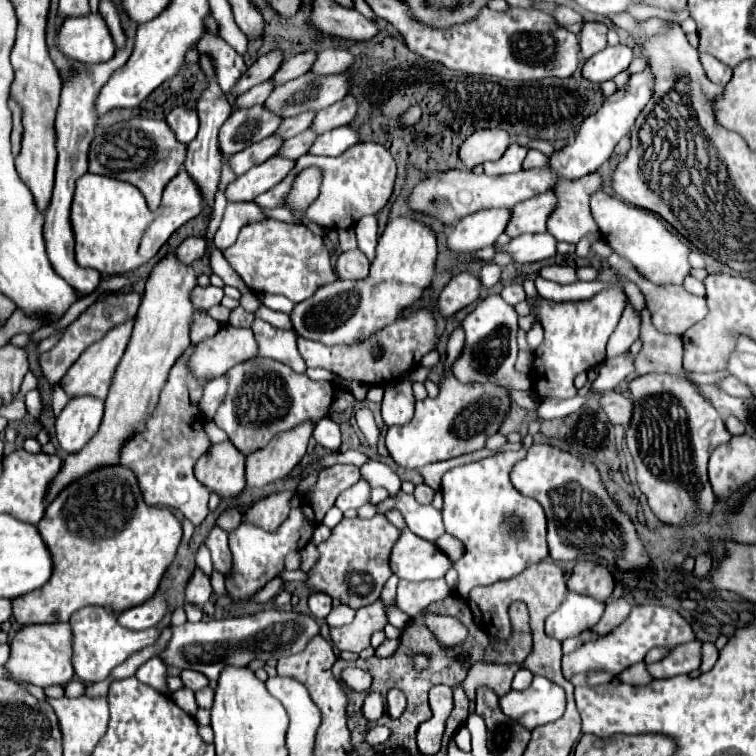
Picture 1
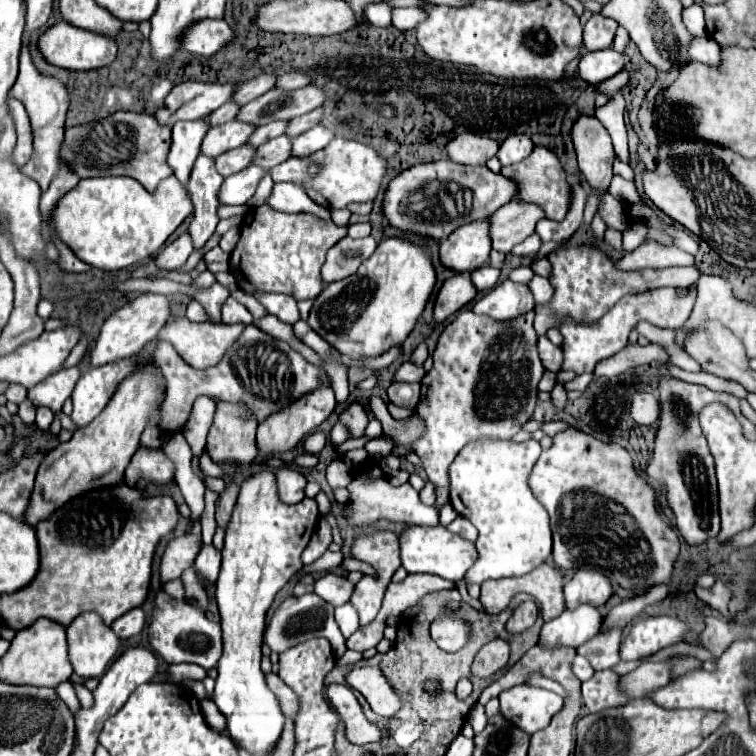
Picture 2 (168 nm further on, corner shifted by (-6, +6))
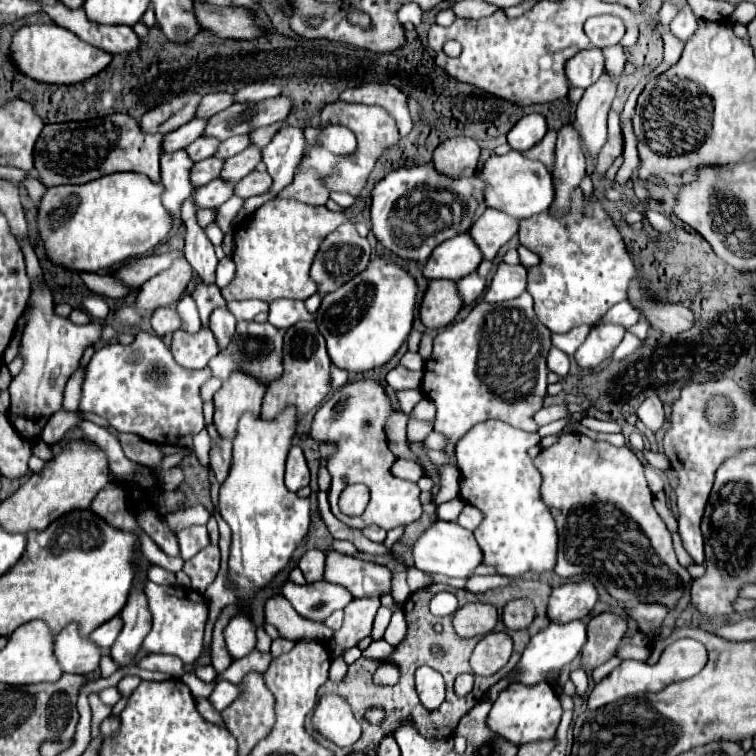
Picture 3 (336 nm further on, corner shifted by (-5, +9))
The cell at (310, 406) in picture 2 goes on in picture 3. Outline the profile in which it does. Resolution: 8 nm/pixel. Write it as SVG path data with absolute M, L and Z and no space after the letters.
M300 321L292 325L284 335L284 371L282 375L272 381L266 389L264 401L262 401L262 413L270 419L278 411L282 411L288 405L296 405L298 415L306 415L310 409L316 409L324 403L324 399L330 395L330 357L326 353L326 343L322 333L318 331L314 321Z

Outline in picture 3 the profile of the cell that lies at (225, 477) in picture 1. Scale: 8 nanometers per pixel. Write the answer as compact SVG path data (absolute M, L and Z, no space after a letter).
M232 371L228 381L224 381L214 395L214 425L218 429L218 435L232 441L236 423L244 409L252 409L256 413L260 411L264 391L264 383L260 383L252 375L244 371Z

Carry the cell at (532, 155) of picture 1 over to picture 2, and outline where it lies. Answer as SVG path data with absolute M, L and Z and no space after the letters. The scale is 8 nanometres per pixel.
M535 146L535 150L521 162L501 168L501 174L509 176L509 178L517 178L517 182L521 182L521 194L517 194L519 200L523 202L537 202L543 206L545 214L549 220L557 220L561 222L571 206L571 190L573 184L565 172L565 168L561 166L559 158L545 146Z

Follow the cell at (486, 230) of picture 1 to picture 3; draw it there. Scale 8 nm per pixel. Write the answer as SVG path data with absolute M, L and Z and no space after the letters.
M464 233L440 243L440 247L436 247L436 251L432 251L432 255L428 257L422 275L426 279L460 281L464 275L474 273L480 261L480 249L470 239L470 235Z

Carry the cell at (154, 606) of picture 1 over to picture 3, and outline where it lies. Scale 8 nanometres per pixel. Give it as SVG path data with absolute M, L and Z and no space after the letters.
M112 617L110 621L106 621L104 625L100 625L96 631L90 633L90 641L94 645L98 645L100 649L110 649L110 645L116 641L120 633L120 619L118 617Z

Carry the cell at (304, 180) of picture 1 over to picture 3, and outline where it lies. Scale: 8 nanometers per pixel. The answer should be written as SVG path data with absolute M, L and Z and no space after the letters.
M254 169L234 185L234 195L248 199L254 195L262 195L264 191L270 189L270 185L272 185L272 179L268 179L268 173Z

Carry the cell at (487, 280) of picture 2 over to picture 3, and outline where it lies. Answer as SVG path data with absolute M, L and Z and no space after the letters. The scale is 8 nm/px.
M470 273L464 279L460 279L456 287L458 287L458 293L460 293L464 305L472 305L482 295L482 291L486 287L486 279L480 277L478 273Z

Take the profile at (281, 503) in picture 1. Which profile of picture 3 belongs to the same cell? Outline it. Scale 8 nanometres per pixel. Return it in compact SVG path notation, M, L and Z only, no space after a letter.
M294 445L286 461L286 487L296 493L300 487L306 487L308 483L310 483L310 471L308 471L304 453L298 445Z

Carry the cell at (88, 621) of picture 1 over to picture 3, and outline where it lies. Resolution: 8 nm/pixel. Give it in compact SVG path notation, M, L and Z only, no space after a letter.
M68 625L54 637L54 655L64 673L92 673L100 663L100 649L78 635L78 625Z

